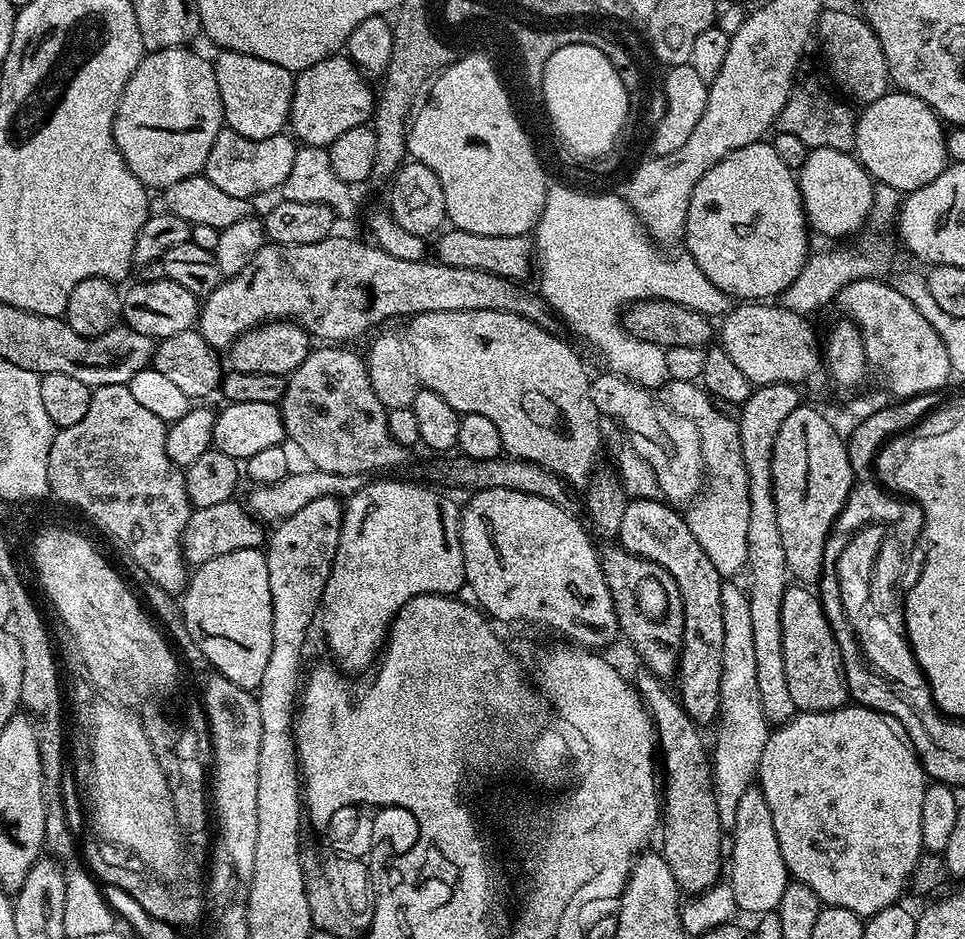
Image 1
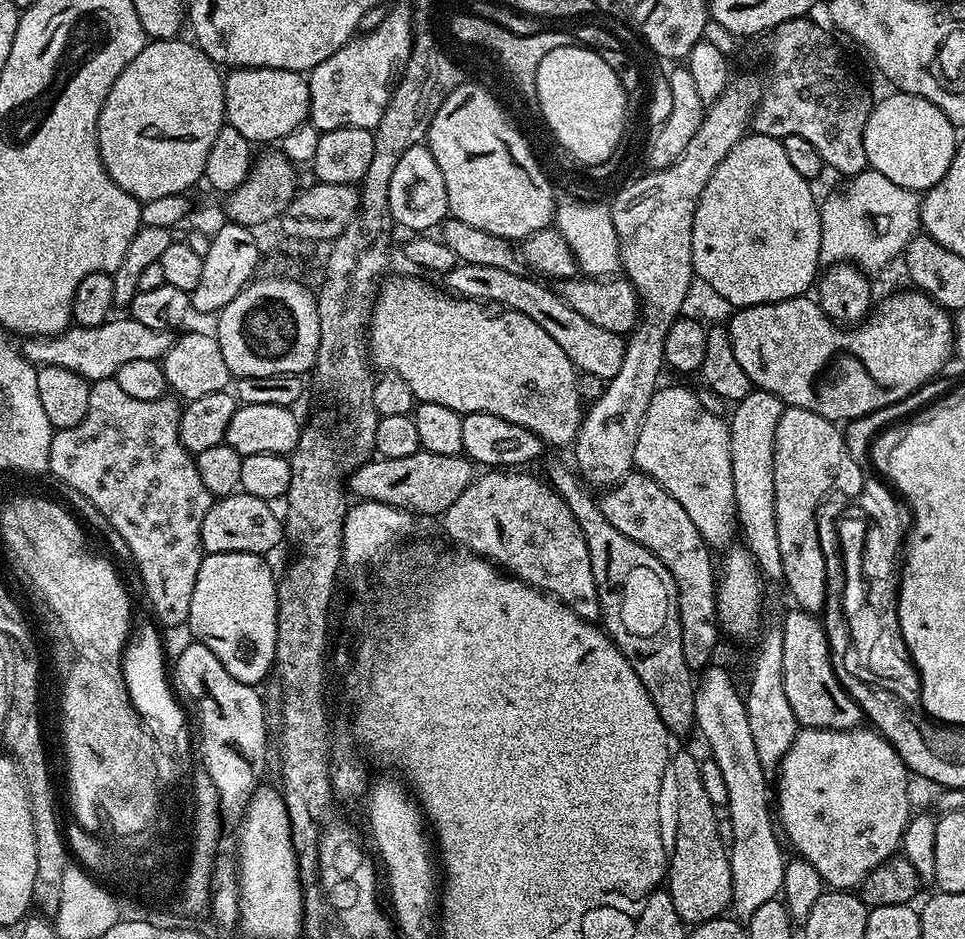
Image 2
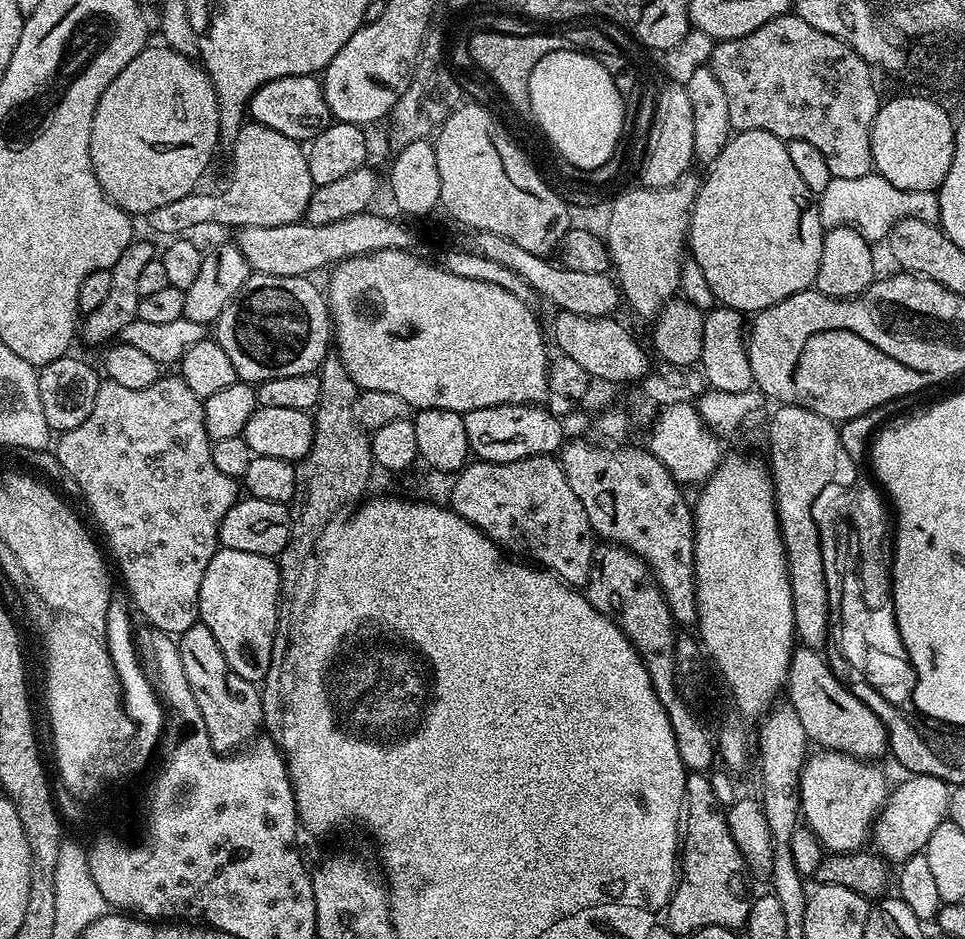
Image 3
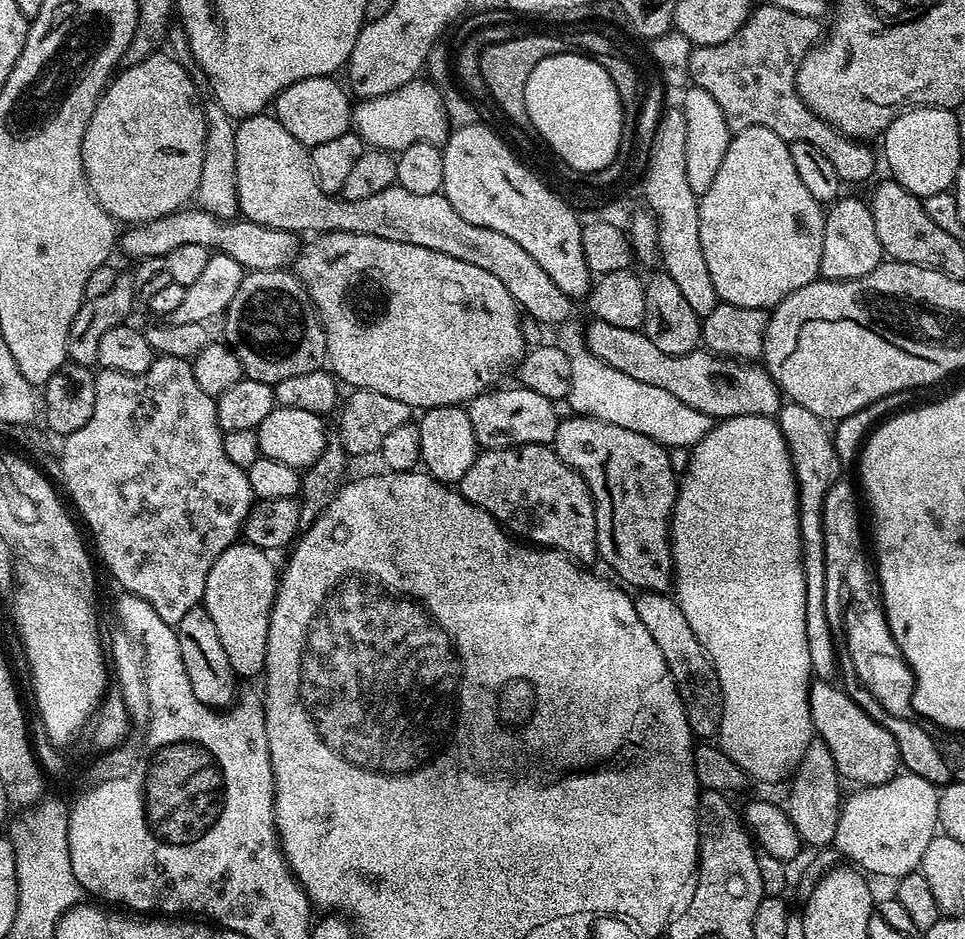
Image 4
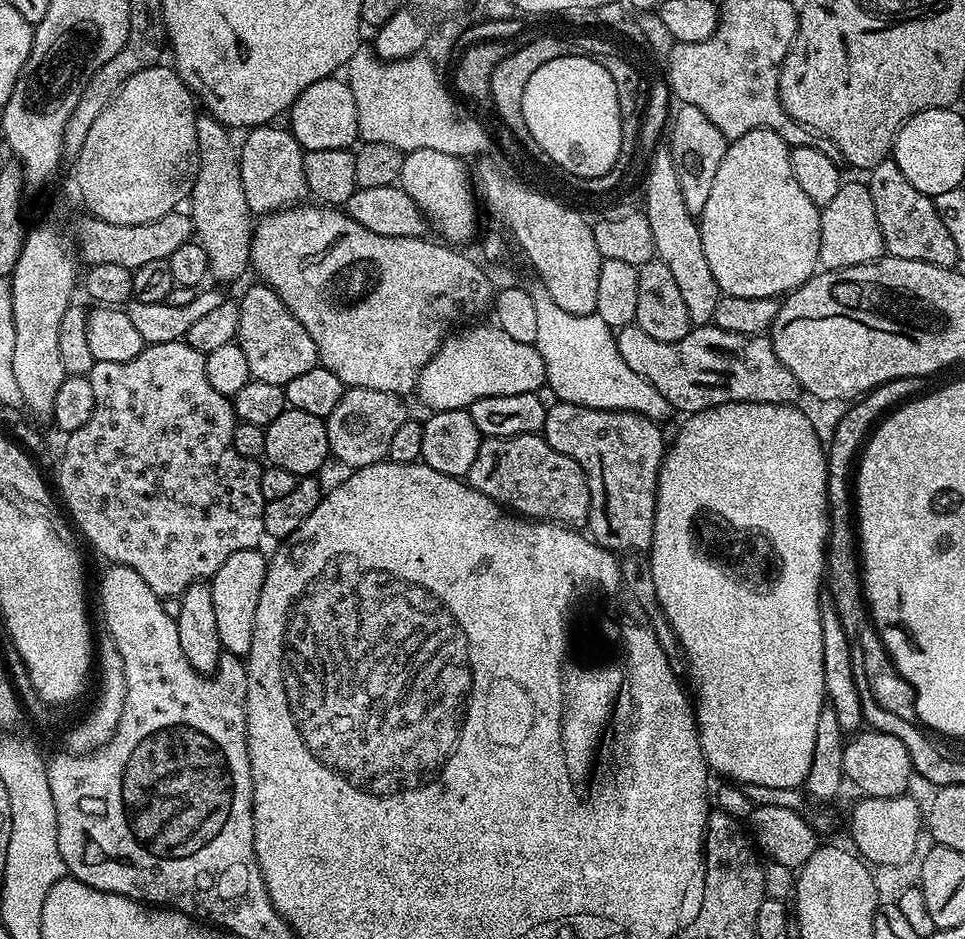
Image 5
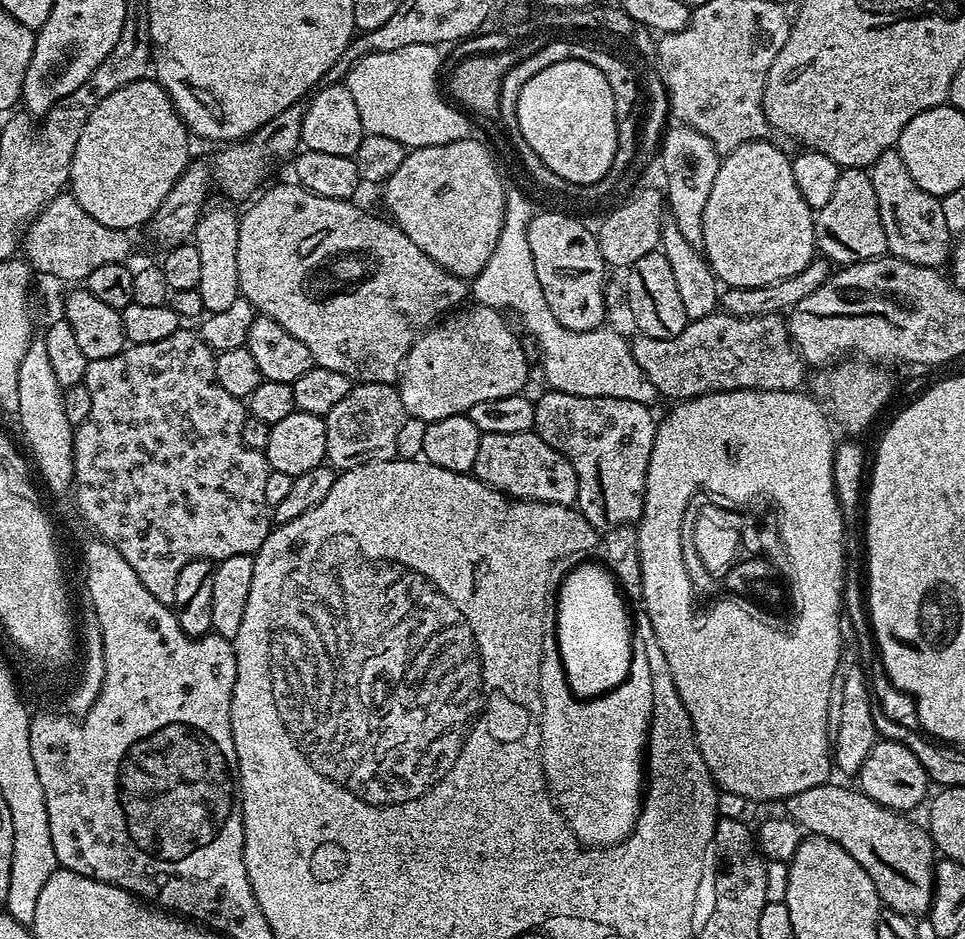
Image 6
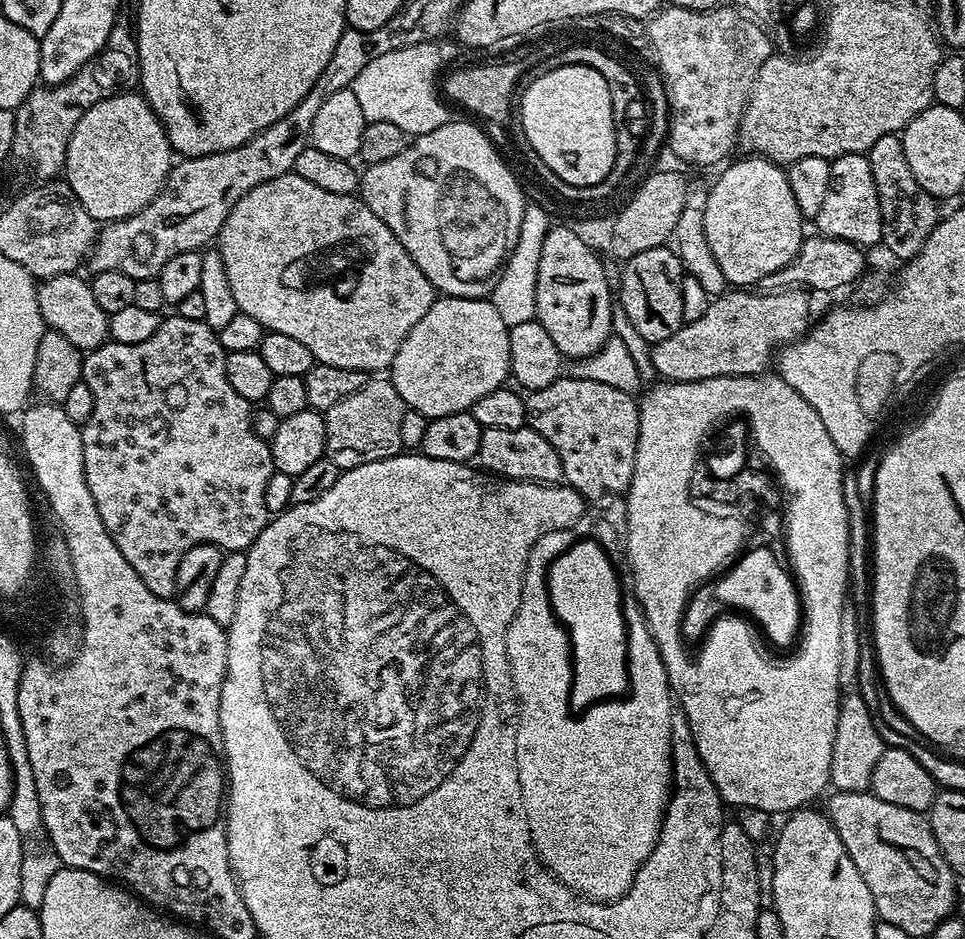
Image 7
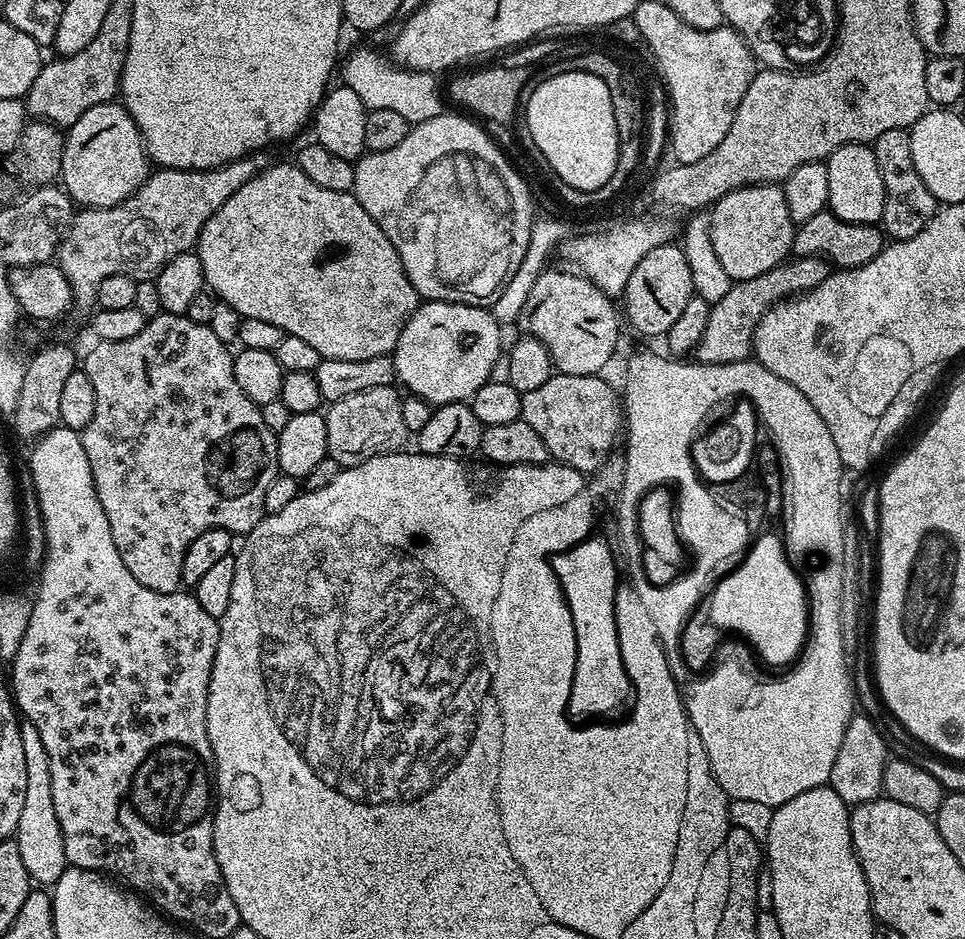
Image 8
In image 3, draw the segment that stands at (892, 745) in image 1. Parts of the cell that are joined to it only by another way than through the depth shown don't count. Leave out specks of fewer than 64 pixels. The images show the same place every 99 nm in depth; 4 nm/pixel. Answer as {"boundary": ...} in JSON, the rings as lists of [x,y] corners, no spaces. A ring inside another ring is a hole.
{"boundary":[[[831,750],[813,751],[805,760],[800,769],[800,816],[829,853],[859,852],[869,843],[873,824],[890,793],[888,780],[878,765]]]}

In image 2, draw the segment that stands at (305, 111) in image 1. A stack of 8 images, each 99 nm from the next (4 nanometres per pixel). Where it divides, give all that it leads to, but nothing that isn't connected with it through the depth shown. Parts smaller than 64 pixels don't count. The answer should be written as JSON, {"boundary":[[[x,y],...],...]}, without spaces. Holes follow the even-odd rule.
{"boundary":[[[400,4],[385,11],[381,25],[353,36],[337,52],[330,54],[326,62],[314,66],[307,78],[310,86],[308,120],[316,127],[315,131],[329,132],[346,126],[375,130],[390,102],[397,77],[408,65],[413,39],[413,9]]]}

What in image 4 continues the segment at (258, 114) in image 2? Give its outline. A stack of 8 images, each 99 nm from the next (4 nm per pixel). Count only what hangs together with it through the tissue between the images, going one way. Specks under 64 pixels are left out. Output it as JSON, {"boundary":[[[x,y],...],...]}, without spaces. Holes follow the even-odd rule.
{"boundary":[[[319,76],[286,86],[274,101],[276,119],[309,150],[322,142],[330,142],[330,138],[338,138],[349,131],[354,107],[345,85],[341,81],[340,84],[332,76]]]}

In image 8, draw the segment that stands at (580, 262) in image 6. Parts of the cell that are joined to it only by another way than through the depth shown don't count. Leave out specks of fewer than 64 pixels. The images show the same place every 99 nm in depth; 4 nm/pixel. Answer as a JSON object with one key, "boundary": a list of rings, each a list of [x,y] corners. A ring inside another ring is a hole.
{"boundary":[[[552,266],[541,273],[525,302],[523,331],[548,348],[552,367],[557,373],[594,376],[605,371],[603,368],[616,352],[620,320],[612,305],[615,304],[613,297],[598,290],[592,280],[587,280],[579,272],[567,271],[559,272]]]}

